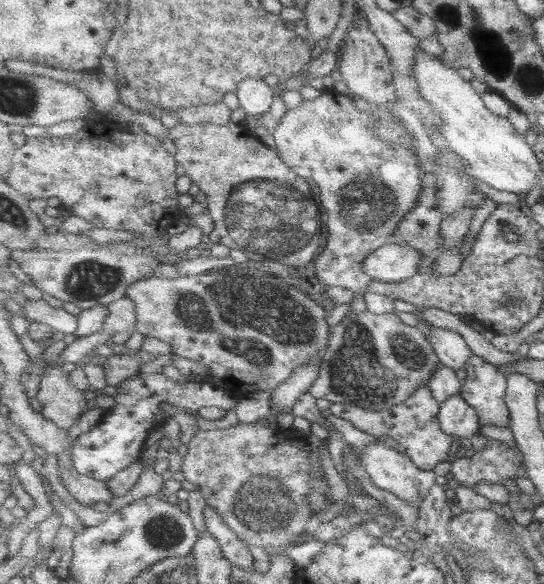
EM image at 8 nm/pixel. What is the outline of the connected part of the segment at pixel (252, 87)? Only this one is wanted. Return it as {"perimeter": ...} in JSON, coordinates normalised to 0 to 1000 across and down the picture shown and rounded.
{"perimeter":[[[454,134],[439,144],[432,161],[452,195],[476,200],[496,188],[507,154],[502,146],[494,147],[489,142],[489,135]]]}

